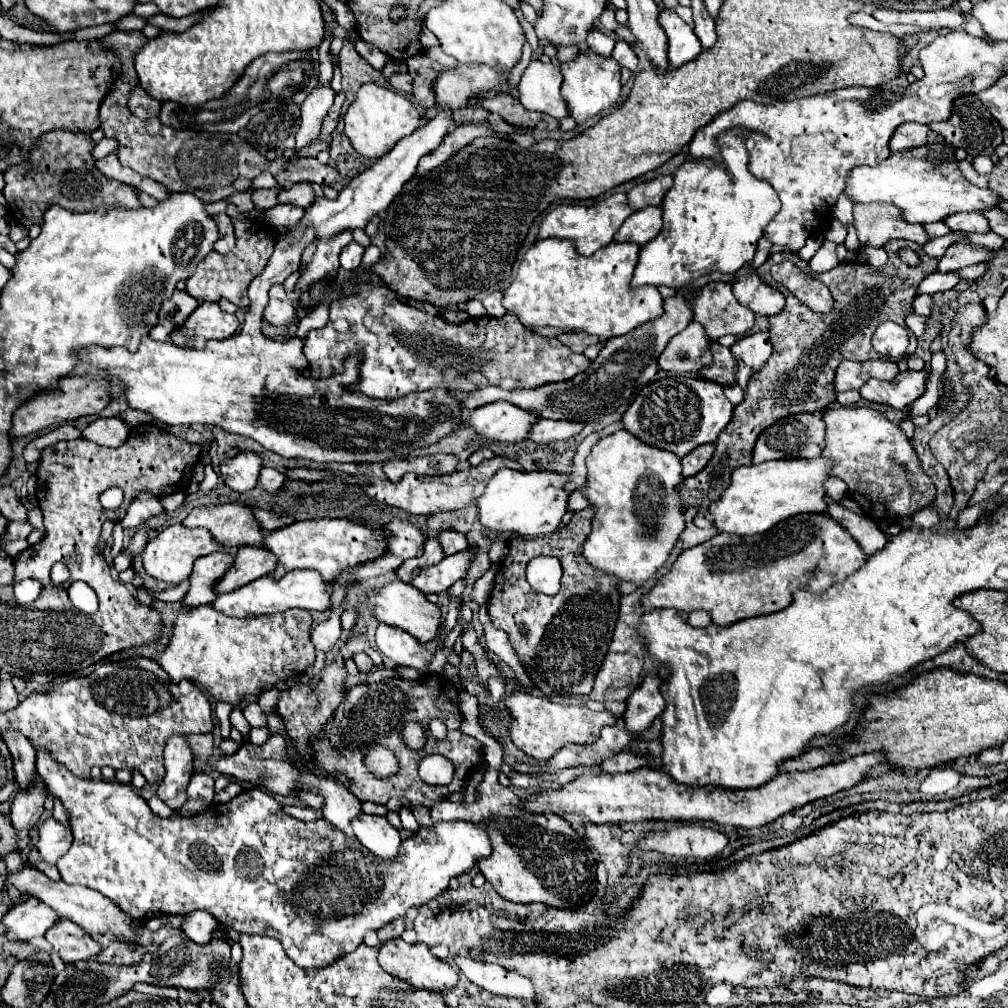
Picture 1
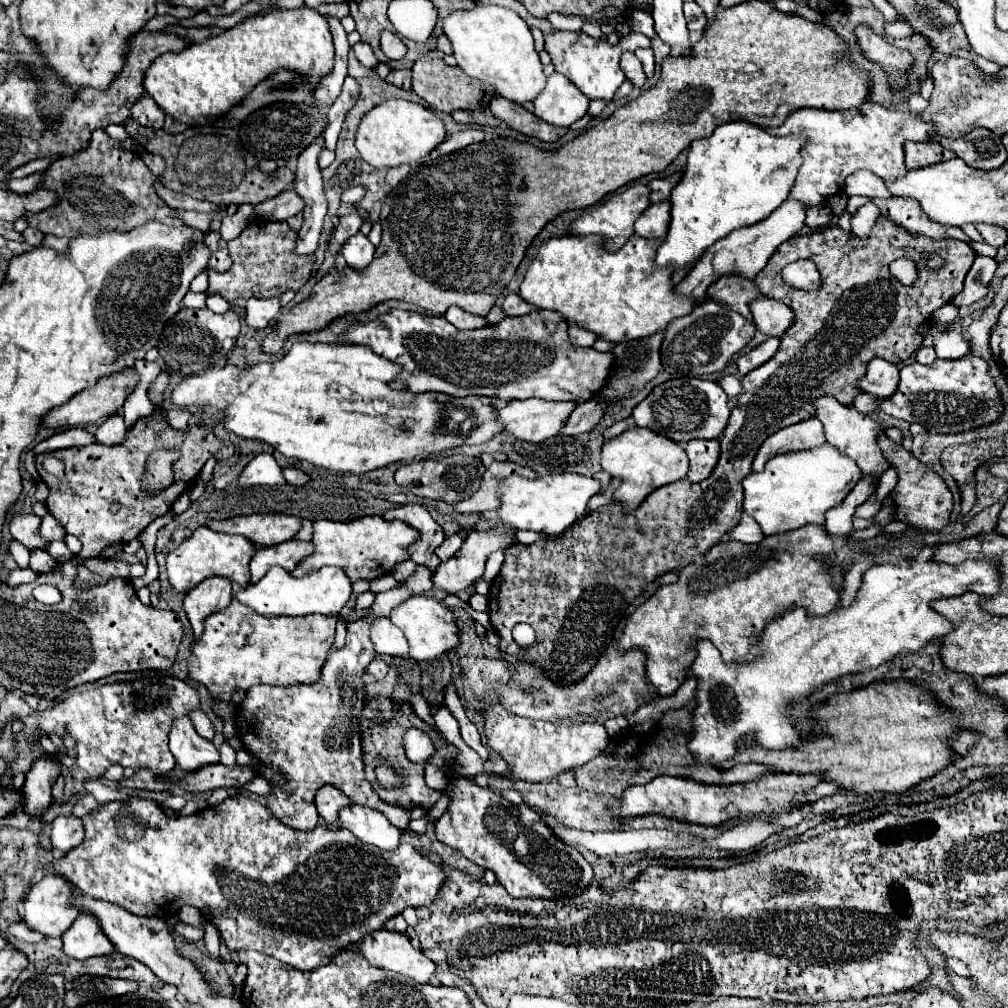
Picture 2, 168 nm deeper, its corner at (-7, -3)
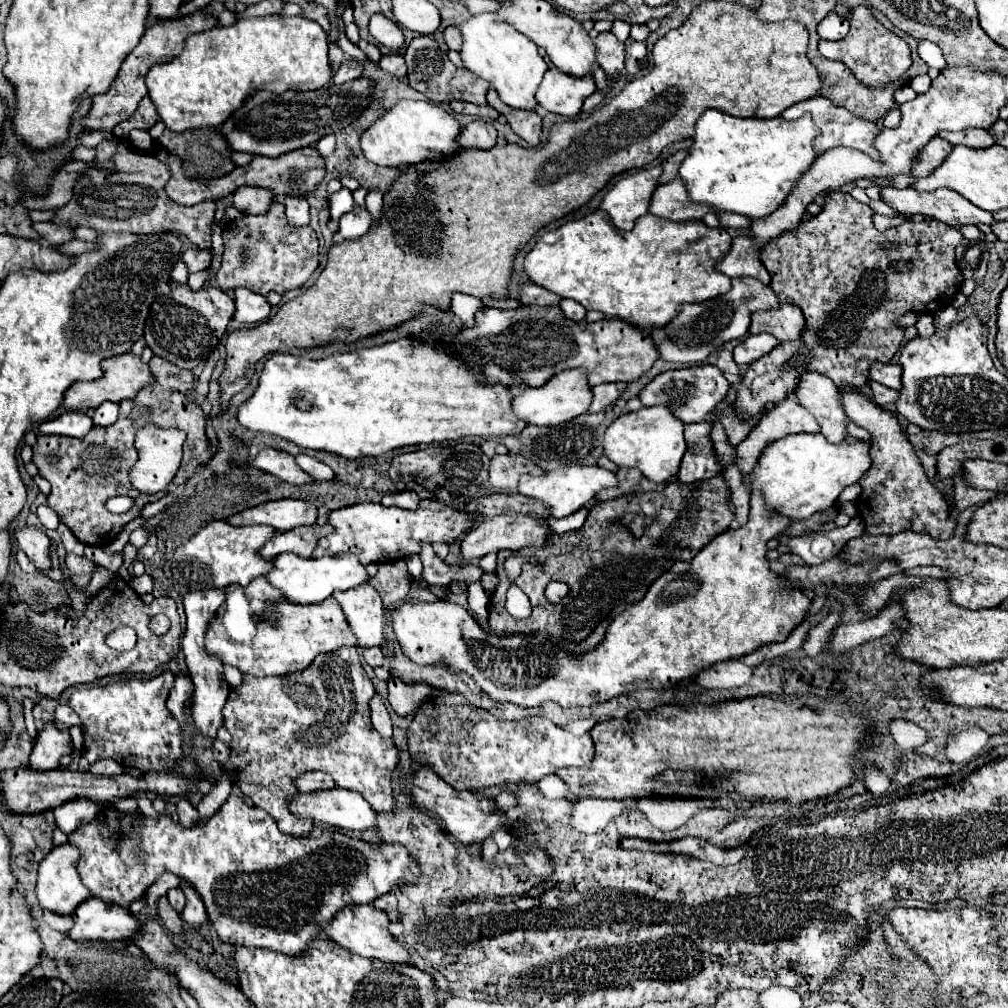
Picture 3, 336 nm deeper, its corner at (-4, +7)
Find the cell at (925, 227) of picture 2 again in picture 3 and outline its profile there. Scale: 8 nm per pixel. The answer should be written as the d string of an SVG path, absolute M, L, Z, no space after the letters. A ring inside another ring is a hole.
M884 187L882 189L882 201L888 203L894 211L898 211L900 215L922 215L922 217L930 217L930 219L938 219L950 227L958 227L958 225L968 225L968 223L992 223L992 213L978 209L976 205L972 205L968 199L960 197L960 193L952 191L952 189L936 189L932 193L926 191L916 191L912 187L906 189L894 189L894 187Z

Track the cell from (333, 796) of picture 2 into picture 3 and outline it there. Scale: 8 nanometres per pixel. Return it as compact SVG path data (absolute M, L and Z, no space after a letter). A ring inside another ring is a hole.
M314 771L314 773L302 773L300 777L296 777L294 781L296 789L302 793L312 793L312 791L324 791L324 789L334 789L336 783L332 781L330 775L322 773L322 771Z

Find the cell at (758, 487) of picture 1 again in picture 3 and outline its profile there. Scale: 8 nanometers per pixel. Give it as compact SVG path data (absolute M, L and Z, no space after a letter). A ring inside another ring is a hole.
M796 433L796 435L788 435L782 437L778 441L774 441L760 457L758 465L752 471L752 479L750 479L750 487L752 489L760 489L764 493L766 503L776 509L780 515L790 517L790 519L808 519L812 517L816 511L828 509L836 503L838 495L844 491L844 487L856 483L868 469L870 469L870 455L868 455L870 443L860 441L856 437L846 437L840 445L832 445L828 443L820 433L810 435L810 433Z

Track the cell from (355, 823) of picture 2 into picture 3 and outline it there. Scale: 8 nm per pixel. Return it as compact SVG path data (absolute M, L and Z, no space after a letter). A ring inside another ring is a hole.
M328 789L328 791L320 791L320 793L296 793L296 797L292 797L292 801L288 801L288 809L290 813L294 813L300 819L310 819L314 825L330 825L330 827L338 827L338 829L346 829L346 831L366 831L366 829L374 829L376 825L376 813L370 807L368 801L364 801L364 797L356 791L348 791L348 789Z

